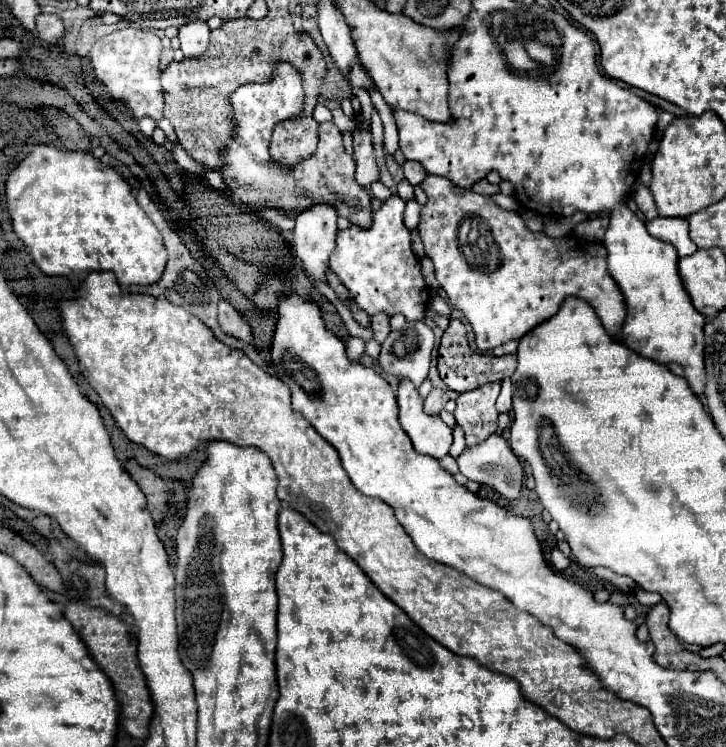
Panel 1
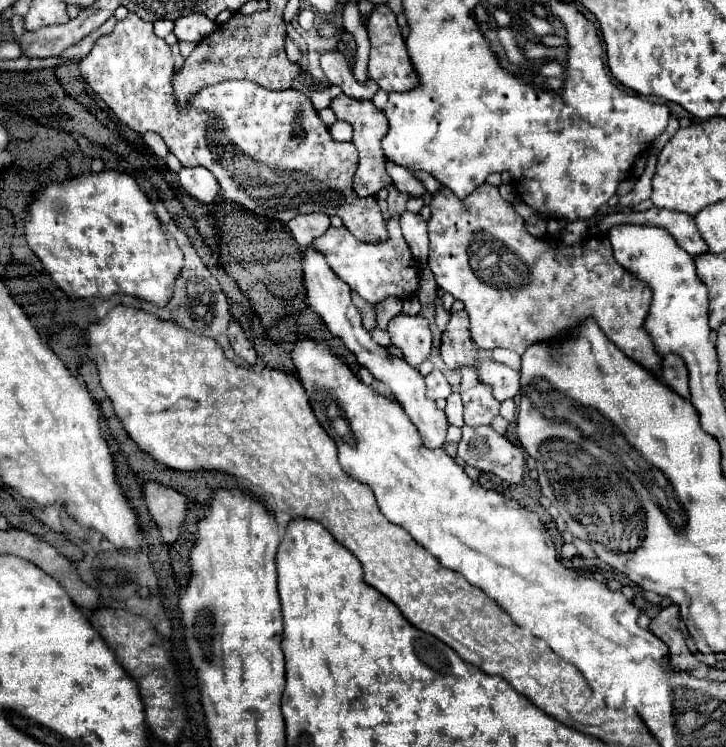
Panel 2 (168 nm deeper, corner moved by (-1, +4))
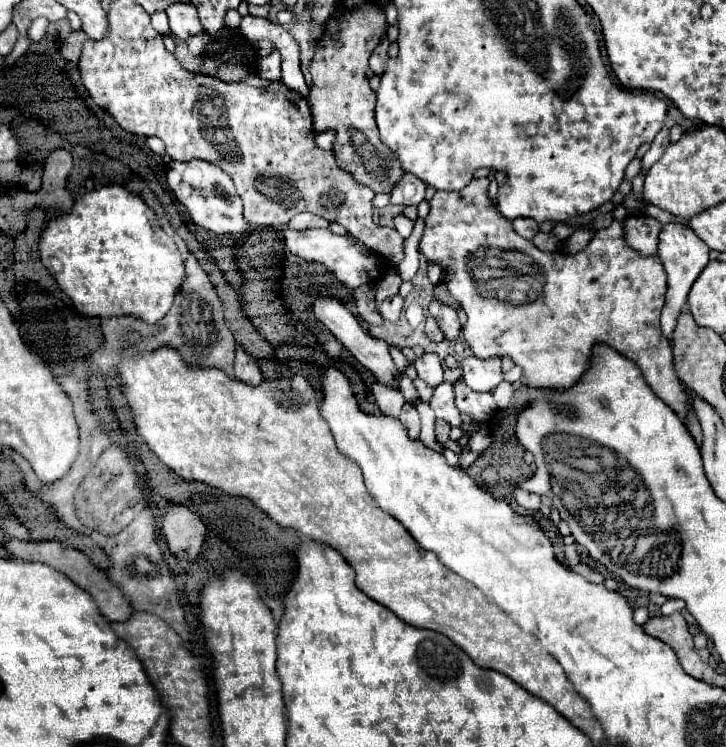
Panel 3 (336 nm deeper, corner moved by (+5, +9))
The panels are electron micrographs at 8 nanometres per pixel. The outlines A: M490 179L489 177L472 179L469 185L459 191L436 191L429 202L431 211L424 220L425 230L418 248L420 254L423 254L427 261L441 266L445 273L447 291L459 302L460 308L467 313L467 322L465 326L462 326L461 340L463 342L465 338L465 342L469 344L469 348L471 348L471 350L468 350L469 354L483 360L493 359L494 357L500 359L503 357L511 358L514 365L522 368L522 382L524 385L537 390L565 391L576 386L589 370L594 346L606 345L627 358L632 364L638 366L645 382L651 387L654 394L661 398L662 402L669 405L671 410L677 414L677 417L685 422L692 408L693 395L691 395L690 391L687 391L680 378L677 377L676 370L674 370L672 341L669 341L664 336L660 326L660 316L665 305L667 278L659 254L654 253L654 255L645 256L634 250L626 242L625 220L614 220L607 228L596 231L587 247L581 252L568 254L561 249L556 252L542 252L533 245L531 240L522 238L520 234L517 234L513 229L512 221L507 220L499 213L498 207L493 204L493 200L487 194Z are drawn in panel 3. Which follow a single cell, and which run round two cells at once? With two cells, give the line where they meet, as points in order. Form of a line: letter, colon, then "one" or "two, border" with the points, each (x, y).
A: one

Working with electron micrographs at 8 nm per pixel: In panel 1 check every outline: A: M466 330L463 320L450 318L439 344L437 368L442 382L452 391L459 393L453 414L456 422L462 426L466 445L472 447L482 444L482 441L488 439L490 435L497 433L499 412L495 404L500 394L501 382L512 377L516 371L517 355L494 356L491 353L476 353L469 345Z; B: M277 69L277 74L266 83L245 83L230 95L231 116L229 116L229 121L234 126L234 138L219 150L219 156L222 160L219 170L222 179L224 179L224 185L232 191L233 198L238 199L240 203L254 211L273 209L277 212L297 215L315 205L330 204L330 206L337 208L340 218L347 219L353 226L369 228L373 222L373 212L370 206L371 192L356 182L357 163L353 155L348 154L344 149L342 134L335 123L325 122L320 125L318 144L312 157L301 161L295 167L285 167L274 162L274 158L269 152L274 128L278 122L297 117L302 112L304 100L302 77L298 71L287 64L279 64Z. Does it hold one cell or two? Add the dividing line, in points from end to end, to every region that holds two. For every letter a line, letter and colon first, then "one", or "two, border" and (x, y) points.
A: two, border (500, 382), (485, 382), (459, 393)
B: one

